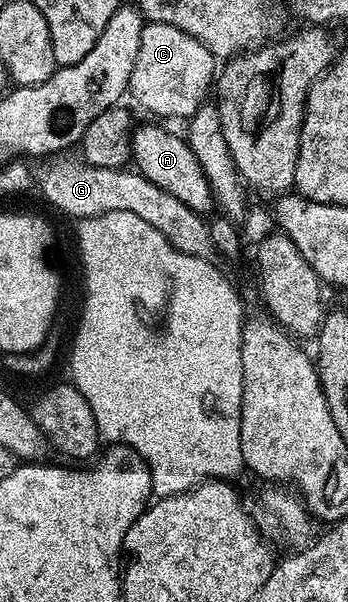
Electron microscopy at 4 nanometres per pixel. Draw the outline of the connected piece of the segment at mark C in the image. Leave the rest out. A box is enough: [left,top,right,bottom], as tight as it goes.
[128,23,215,121]

